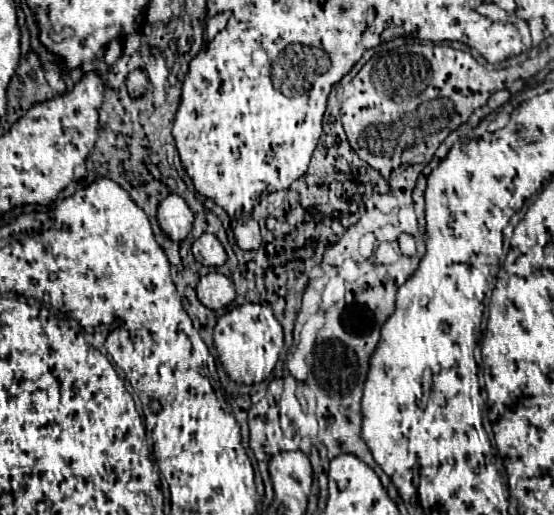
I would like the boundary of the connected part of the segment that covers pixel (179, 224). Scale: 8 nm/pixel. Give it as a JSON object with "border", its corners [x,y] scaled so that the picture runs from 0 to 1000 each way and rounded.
{"border":[[[305,377],[283,412],[283,427],[309,466],[334,466],[348,443],[348,412],[323,377]]]}

